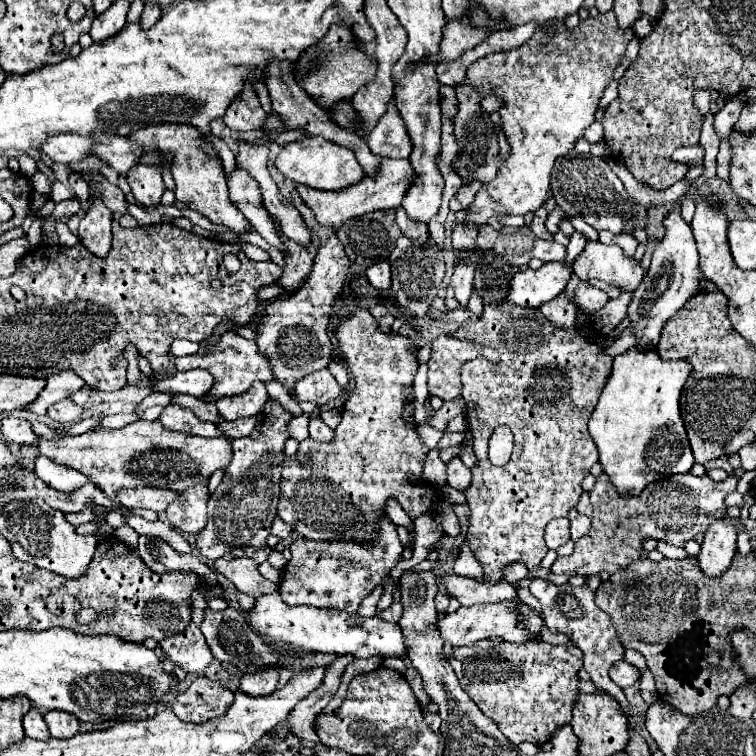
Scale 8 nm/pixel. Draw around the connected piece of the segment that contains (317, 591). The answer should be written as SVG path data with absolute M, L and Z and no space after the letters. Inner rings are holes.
M384 518L380 522L380 540L374 546L354 542L316 542L298 538L290 544L292 558L284 568L280 582L280 596L286 604L308 604L316 608L336 608L354 614L360 602L390 574L390 570L402 560L402 544L396 534L396 526Z

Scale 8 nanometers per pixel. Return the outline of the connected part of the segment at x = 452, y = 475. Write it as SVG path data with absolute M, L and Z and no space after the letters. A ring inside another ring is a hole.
M454 458L454 460L448 462L447 482L452 488L456 488L456 490L460 490L460 492L464 492L464 488L468 488L468 484L472 482L470 468L466 468L460 458Z

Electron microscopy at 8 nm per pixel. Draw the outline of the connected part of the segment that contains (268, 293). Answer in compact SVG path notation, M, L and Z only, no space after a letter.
M277 284L264 286L258 290L258 302L270 301L276 299L281 294L284 294L284 290Z

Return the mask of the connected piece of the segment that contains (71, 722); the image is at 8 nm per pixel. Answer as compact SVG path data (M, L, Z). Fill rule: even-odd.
M46 712L44 720L54 738L72 738L78 734L78 718L68 712Z

